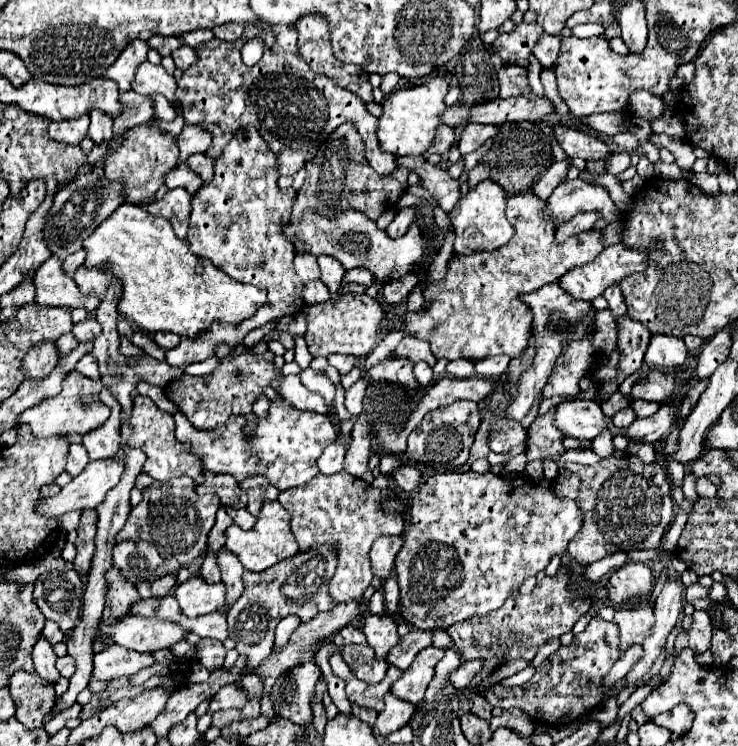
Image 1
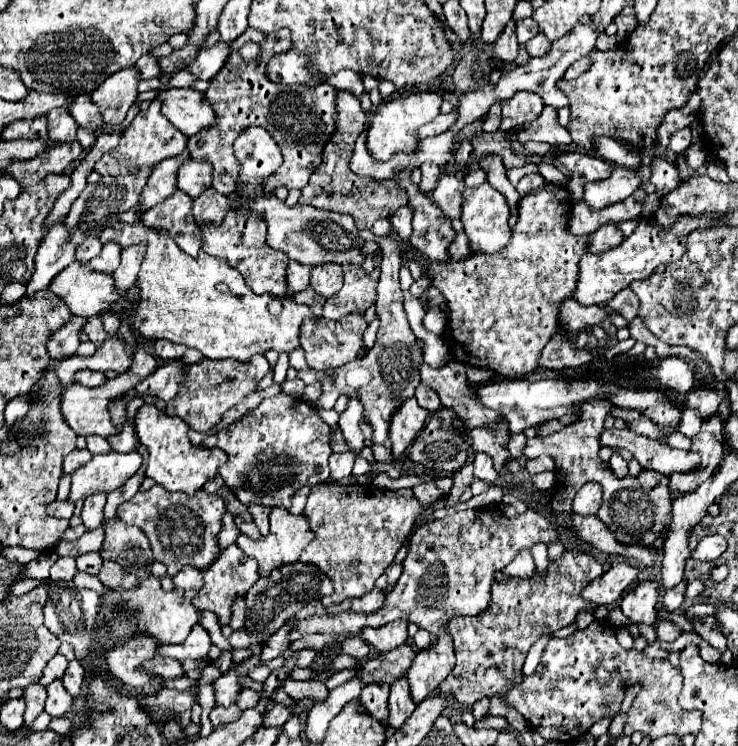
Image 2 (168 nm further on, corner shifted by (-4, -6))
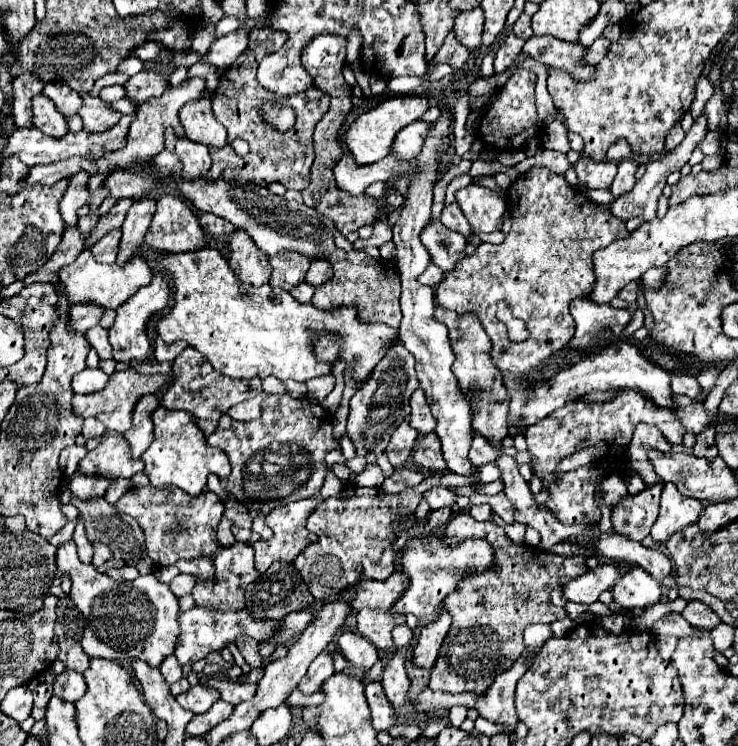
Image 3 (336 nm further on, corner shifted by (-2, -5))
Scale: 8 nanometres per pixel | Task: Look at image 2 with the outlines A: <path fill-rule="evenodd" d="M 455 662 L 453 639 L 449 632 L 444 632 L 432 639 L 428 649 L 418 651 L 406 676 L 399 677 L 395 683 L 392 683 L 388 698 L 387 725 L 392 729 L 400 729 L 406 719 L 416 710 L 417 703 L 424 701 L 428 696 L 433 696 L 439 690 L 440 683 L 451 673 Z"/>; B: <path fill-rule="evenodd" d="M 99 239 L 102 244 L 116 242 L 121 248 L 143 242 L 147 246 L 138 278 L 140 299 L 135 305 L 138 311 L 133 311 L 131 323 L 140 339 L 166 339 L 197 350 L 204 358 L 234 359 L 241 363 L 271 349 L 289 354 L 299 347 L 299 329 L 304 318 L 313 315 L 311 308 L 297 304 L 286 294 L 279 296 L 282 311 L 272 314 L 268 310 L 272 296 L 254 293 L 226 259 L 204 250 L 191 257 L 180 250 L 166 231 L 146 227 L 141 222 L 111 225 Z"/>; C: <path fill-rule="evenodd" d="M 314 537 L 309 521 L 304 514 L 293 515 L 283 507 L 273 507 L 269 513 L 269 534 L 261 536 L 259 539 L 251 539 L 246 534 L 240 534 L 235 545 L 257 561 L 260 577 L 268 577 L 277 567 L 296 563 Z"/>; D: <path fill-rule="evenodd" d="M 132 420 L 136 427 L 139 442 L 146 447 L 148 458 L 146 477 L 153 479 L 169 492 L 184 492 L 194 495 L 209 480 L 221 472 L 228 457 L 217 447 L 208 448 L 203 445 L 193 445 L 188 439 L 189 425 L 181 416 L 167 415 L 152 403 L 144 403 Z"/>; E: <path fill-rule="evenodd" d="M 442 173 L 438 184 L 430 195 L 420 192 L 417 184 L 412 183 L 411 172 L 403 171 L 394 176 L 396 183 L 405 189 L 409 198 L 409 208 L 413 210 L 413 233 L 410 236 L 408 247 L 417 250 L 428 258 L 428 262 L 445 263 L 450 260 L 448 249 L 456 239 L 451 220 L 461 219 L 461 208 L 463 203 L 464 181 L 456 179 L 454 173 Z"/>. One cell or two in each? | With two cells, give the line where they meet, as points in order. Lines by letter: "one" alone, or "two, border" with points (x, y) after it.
A: two, border (405, 676), (411, 698), (416, 704)
B: one
C: one
D: one
E: two, border (430, 195), (431, 200), (450, 220)

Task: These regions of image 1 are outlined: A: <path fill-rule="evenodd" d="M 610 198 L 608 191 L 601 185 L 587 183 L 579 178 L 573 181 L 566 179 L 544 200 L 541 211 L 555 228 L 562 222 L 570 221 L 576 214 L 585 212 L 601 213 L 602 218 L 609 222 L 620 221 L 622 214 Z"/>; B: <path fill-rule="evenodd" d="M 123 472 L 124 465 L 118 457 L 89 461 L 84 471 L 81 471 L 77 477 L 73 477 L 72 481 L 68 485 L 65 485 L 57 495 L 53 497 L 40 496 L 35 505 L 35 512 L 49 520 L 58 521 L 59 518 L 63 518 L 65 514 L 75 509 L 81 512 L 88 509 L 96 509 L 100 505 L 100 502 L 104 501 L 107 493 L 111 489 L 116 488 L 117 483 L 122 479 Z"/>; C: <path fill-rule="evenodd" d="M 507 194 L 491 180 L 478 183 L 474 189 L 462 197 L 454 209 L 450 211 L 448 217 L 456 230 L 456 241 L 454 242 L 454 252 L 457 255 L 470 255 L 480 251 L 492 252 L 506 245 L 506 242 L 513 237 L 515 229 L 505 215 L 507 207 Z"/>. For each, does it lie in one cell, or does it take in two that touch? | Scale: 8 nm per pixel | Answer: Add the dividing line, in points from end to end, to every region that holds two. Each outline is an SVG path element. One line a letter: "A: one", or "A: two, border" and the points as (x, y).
A: one
B: one
C: one

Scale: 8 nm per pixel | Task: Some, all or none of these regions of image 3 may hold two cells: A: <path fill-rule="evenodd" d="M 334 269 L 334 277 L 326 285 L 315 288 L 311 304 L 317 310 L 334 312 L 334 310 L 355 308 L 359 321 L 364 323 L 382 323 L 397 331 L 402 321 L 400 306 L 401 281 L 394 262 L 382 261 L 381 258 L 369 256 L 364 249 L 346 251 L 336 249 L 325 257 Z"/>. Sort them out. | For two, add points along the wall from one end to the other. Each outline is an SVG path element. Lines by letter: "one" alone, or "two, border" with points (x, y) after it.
A: one

